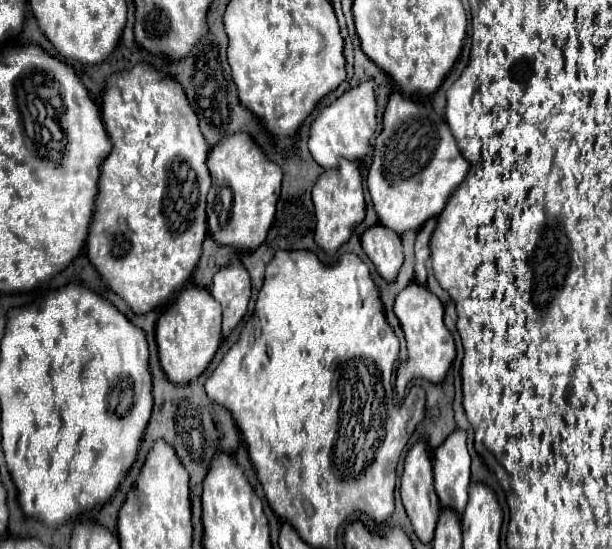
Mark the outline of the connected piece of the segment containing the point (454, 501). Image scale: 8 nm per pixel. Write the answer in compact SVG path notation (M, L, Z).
M454 431L434 453L434 487L444 509L452 509L462 515L468 503L468 485L470 485L470 453L466 447L466 431Z

